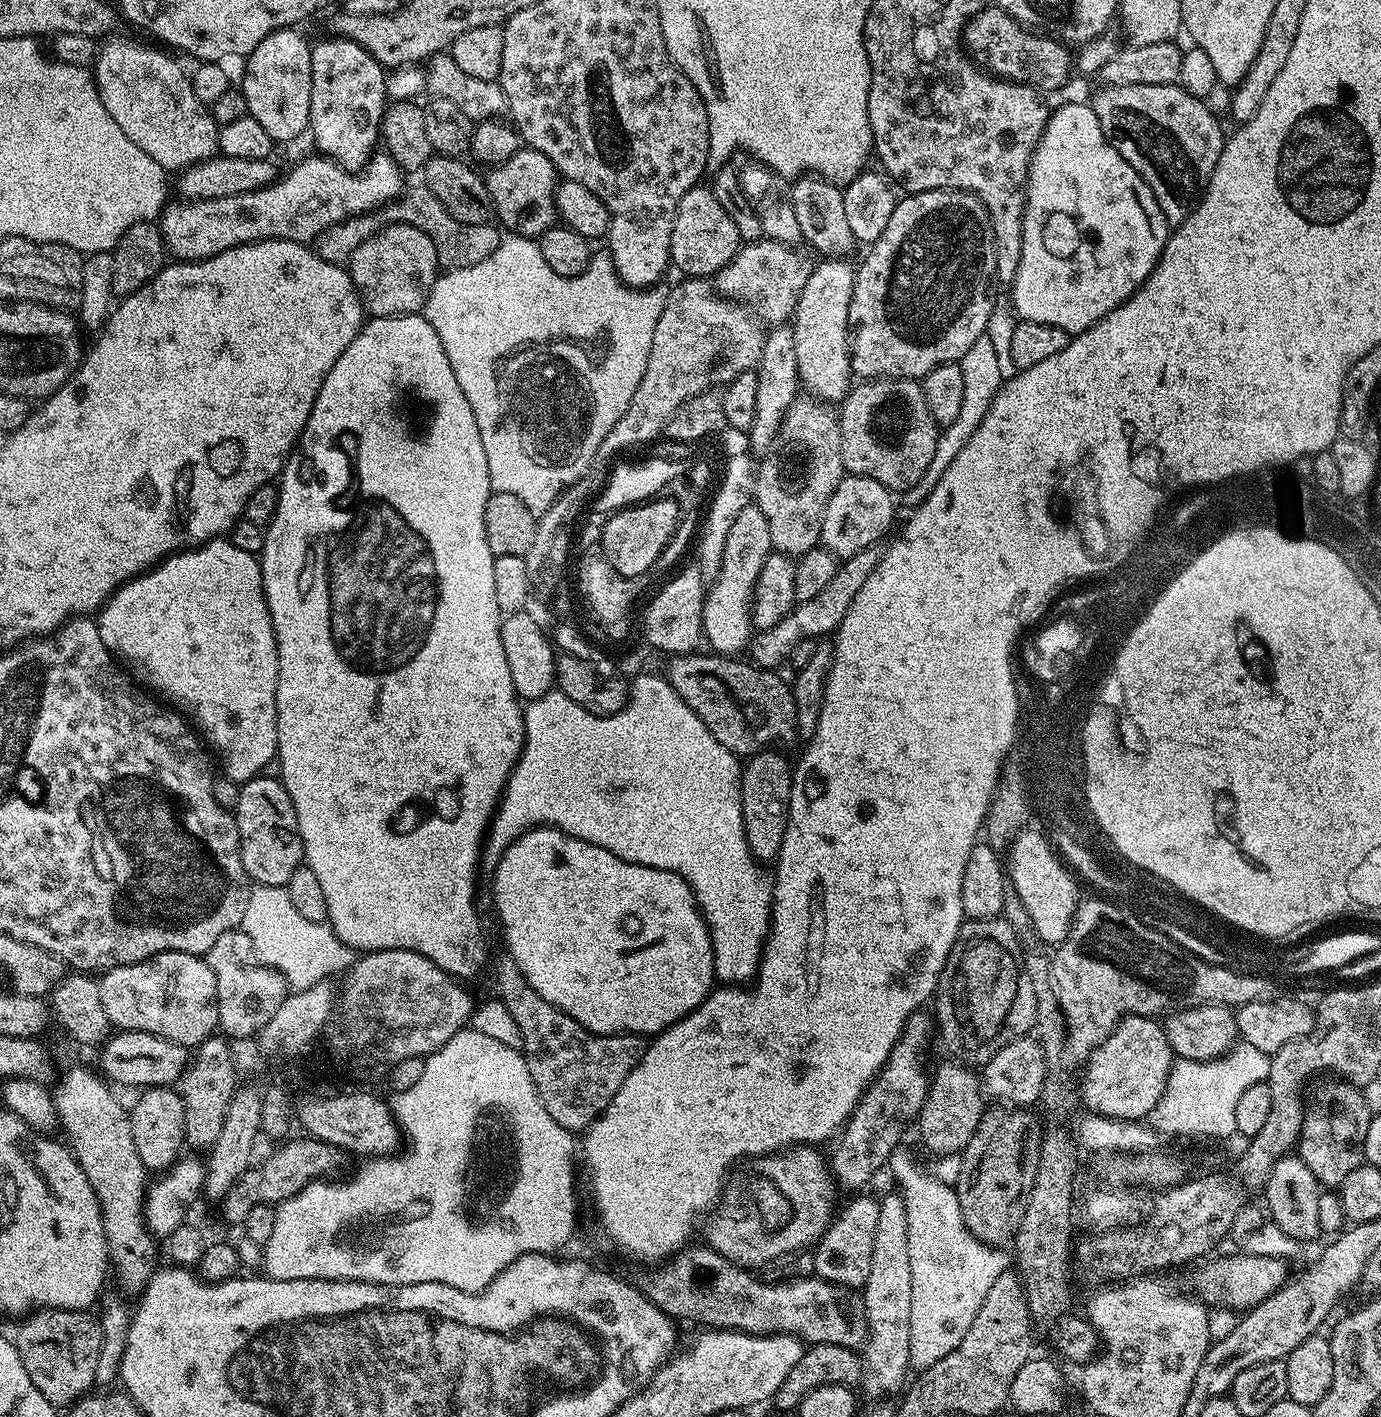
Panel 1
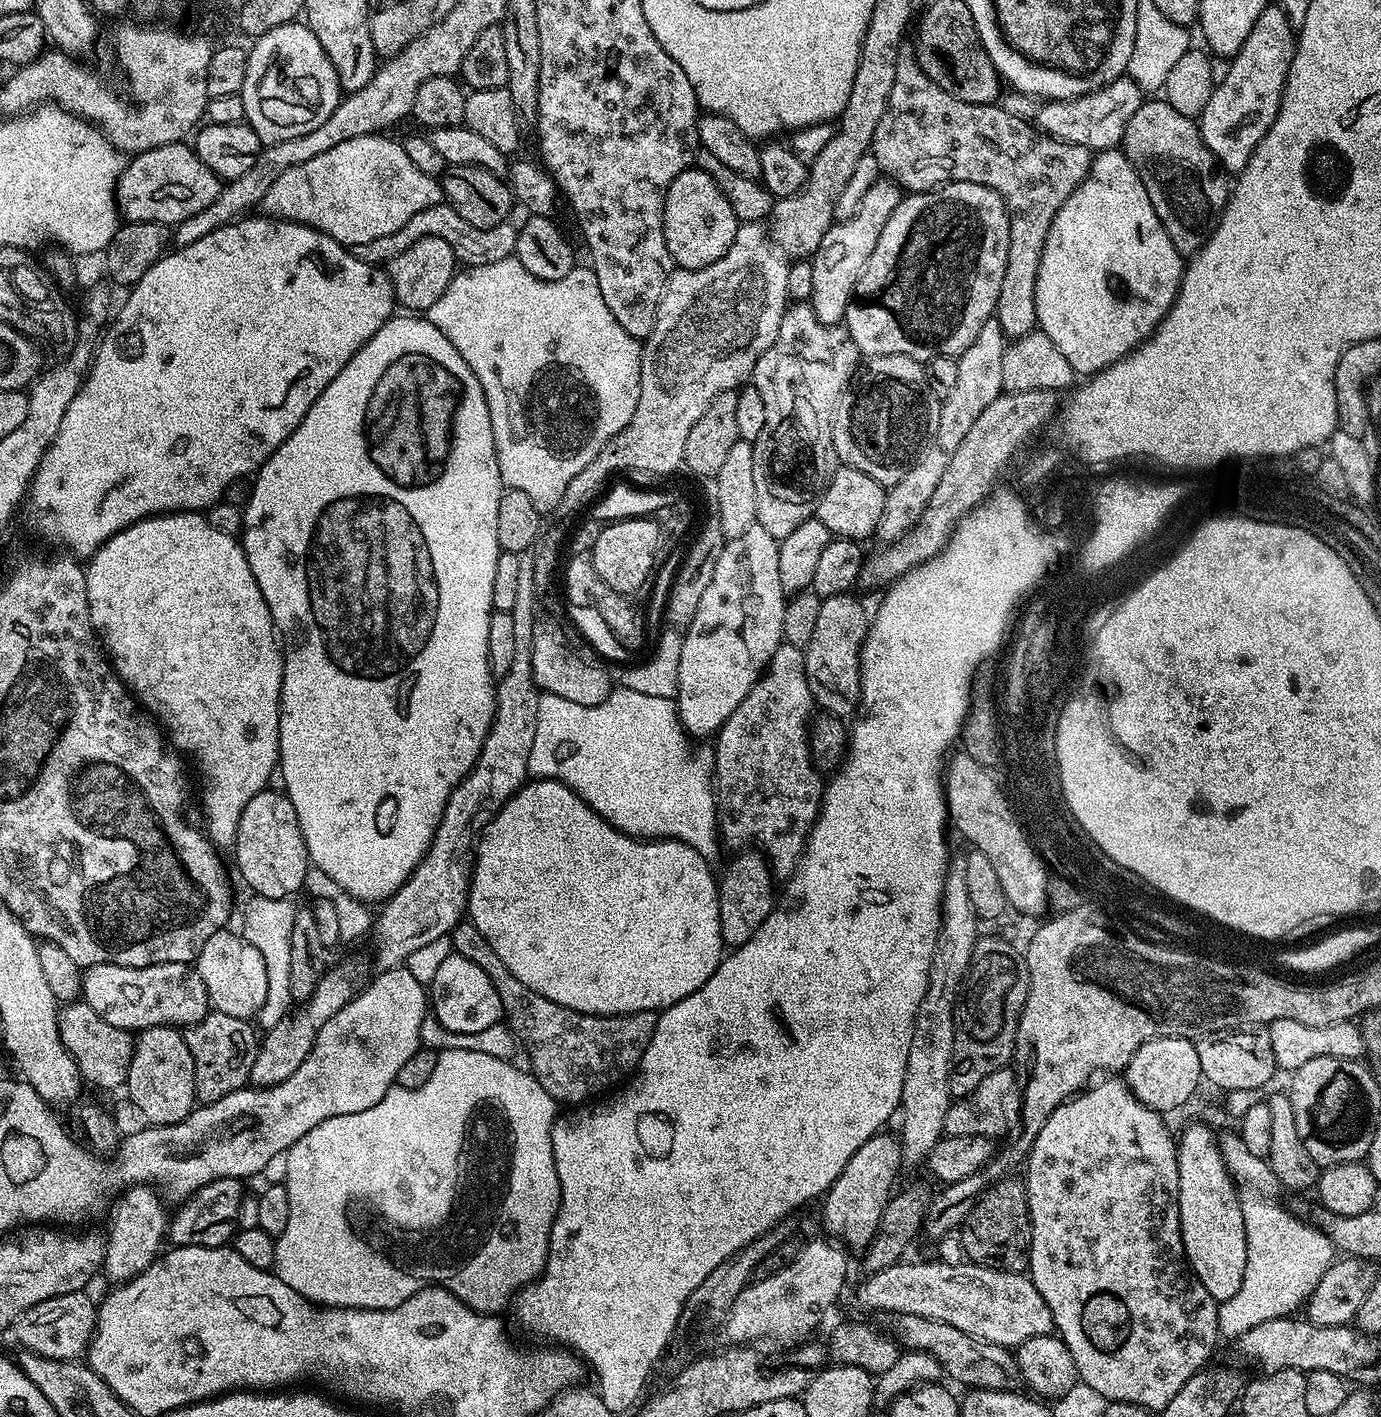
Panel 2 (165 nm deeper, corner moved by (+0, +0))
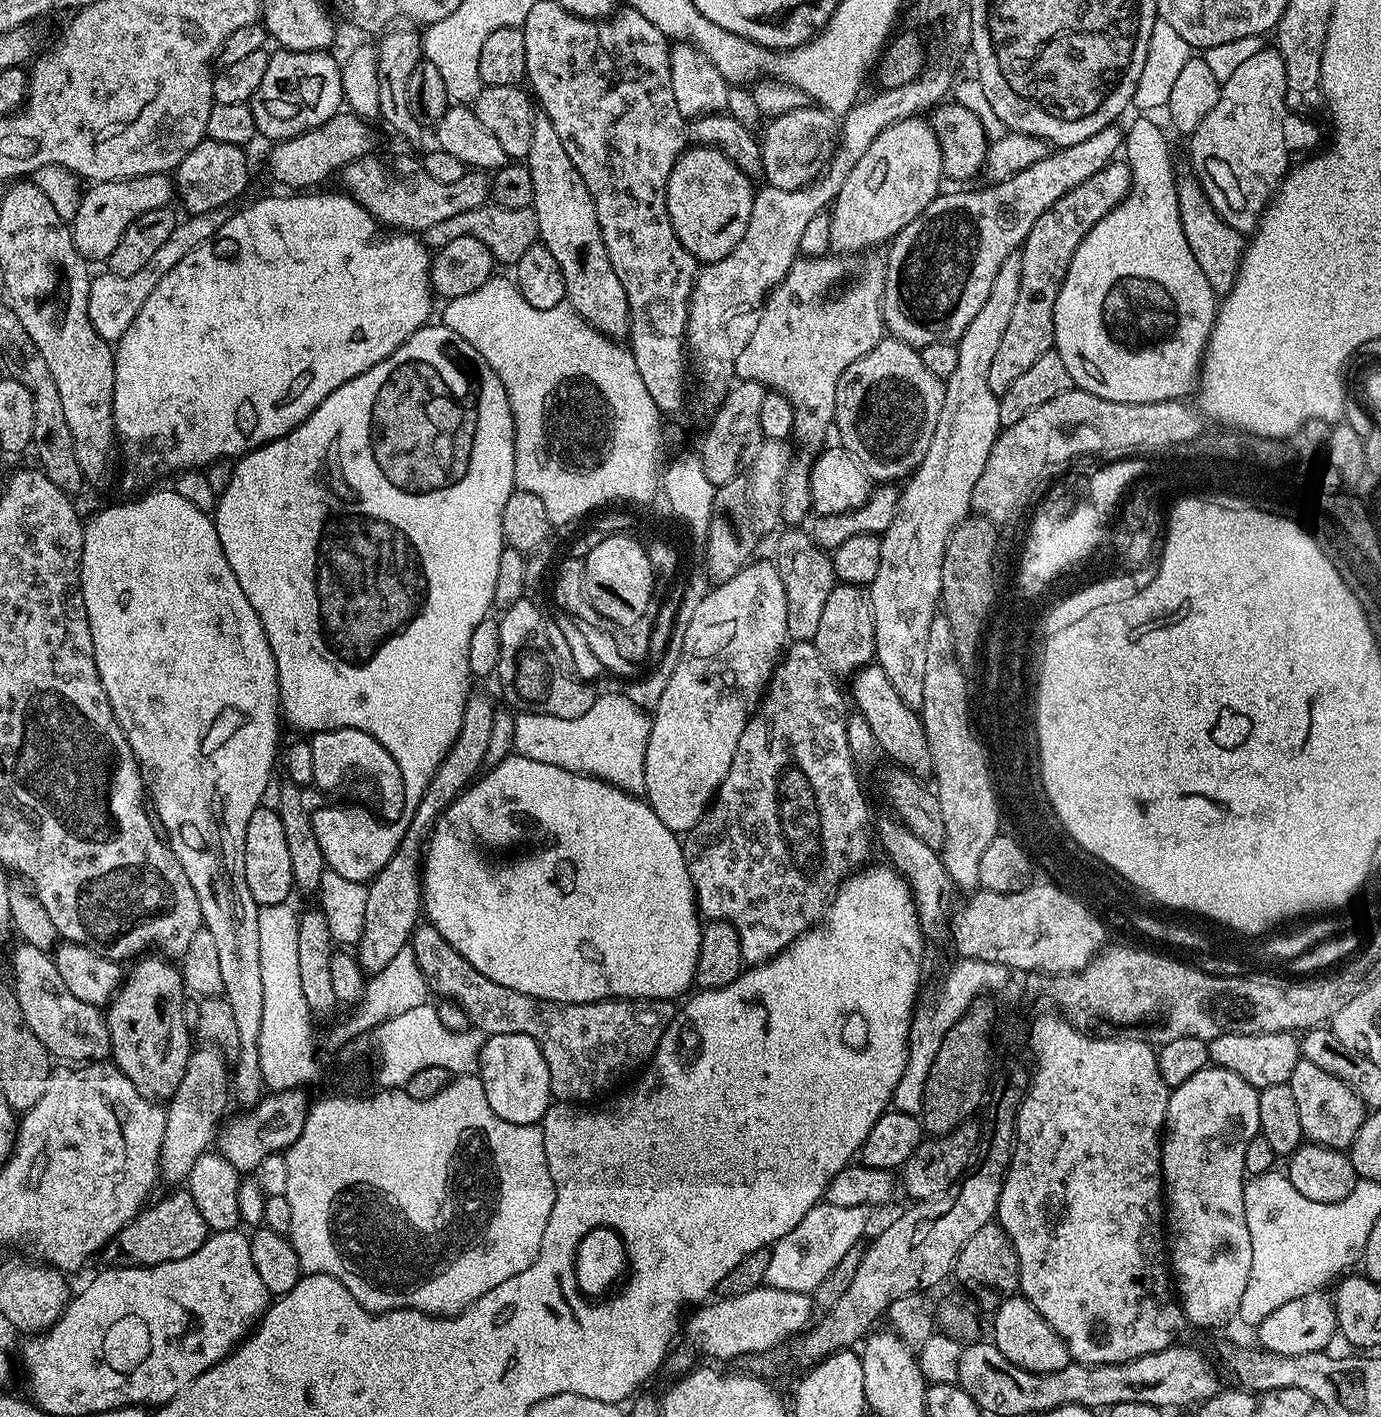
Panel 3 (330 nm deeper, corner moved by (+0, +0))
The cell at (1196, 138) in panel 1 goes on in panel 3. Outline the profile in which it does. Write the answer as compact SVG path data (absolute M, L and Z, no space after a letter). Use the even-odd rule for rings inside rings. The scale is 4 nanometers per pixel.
M1181 175L1178 180L1178 210L1182 234L1186 234L1186 242L1190 245L1190 251L1202 269L1202 274L1206 274L1206 282L1210 282L1217 297L1223 298L1228 295L1236 281L1240 260L1244 257L1246 240L1241 232L1234 230L1217 214L1195 175L1187 175Z

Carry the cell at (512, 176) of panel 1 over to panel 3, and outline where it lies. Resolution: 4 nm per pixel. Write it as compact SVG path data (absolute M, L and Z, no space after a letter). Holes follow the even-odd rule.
M351 110L335 112L322 126L311 128L301 136L291 136L288 140L273 143L272 153L268 156L268 172L288 190L312 190L328 175L339 173L350 162L363 156L371 156L377 151L373 126Z

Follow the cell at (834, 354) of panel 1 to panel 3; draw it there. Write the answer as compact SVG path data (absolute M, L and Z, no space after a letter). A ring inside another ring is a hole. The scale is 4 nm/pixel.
M922 118L900 120L891 124L882 134L870 142L870 150L858 158L858 166L850 170L846 182L842 182L842 190L838 190L835 200L830 205L830 246L836 254L851 254L875 249L876 244L887 245L893 236L910 226L935 196L941 195L940 180L944 176L941 164L942 150L932 130L931 123Z

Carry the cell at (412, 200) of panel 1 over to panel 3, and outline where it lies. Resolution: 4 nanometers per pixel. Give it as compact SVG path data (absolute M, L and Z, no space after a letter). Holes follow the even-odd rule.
M485 206L466 210L466 214L454 214L454 218L445 218L443 222L437 222L422 234L423 243L432 250L454 242L454 238L478 238L482 246L492 251L493 261L500 263L501 260L508 266L515 266L518 258L522 258L522 254L526 254L526 250L530 250L530 246L537 243L536 216L531 208L510 210L499 206Z

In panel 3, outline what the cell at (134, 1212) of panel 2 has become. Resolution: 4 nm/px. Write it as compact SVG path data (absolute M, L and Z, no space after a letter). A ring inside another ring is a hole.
M211 1046L193 1047L186 1062L186 1074L182 1074L178 1090L174 1090L172 1099L166 1104L166 1132L162 1134L160 1176L168 1179L172 1186L179 1185L176 1183L179 1180L181 1183L190 1174L199 1156L209 1151L229 1111L228 1100L230 1104L230 1064L224 1053Z

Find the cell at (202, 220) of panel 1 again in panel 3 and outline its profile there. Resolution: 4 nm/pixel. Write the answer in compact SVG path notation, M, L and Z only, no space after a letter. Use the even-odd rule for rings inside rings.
M373 154L363 156L350 162L339 173L338 179L344 183L343 191L353 196L364 211L371 214L377 225L385 224L385 229L399 230L404 234L423 234L430 226L443 222L445 218L454 218L454 214L466 214L466 210L483 208L490 200L490 176L484 170L465 171L464 177L458 182L438 182L426 174L423 163L412 156L380 156Z

